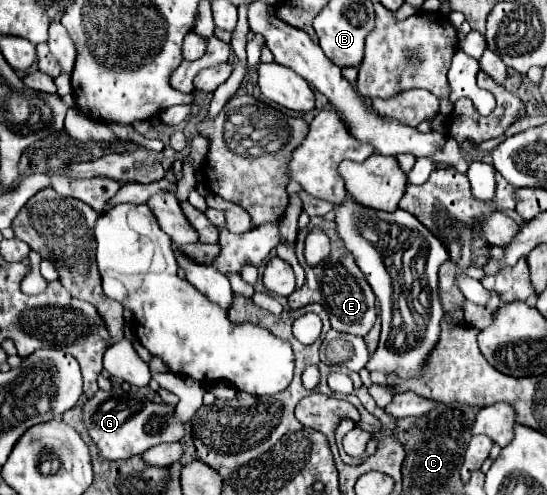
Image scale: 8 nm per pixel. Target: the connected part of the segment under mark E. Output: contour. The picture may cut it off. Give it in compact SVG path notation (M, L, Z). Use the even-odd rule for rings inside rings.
M311 217L309 225L305 229L299 231L297 235L297 247L295 247L297 259L305 269L305 285L299 291L293 291L289 295L289 307L297 309L297 307L305 307L309 303L319 303L325 307L325 311L331 317L331 327L341 331L341 333L353 333L359 337L365 337L371 327L375 325L377 319L377 311L375 311L375 295L369 287L369 283L365 281L365 275L361 273L361 269L357 267L353 255L347 251L345 243L341 243L337 231L335 231L335 223L333 221L325 221L323 217ZM313 227L321 227L329 237L335 237L335 253L329 255L329 259L325 259L321 265L317 267L309 267L303 259L303 241L307 237L307 233Z

